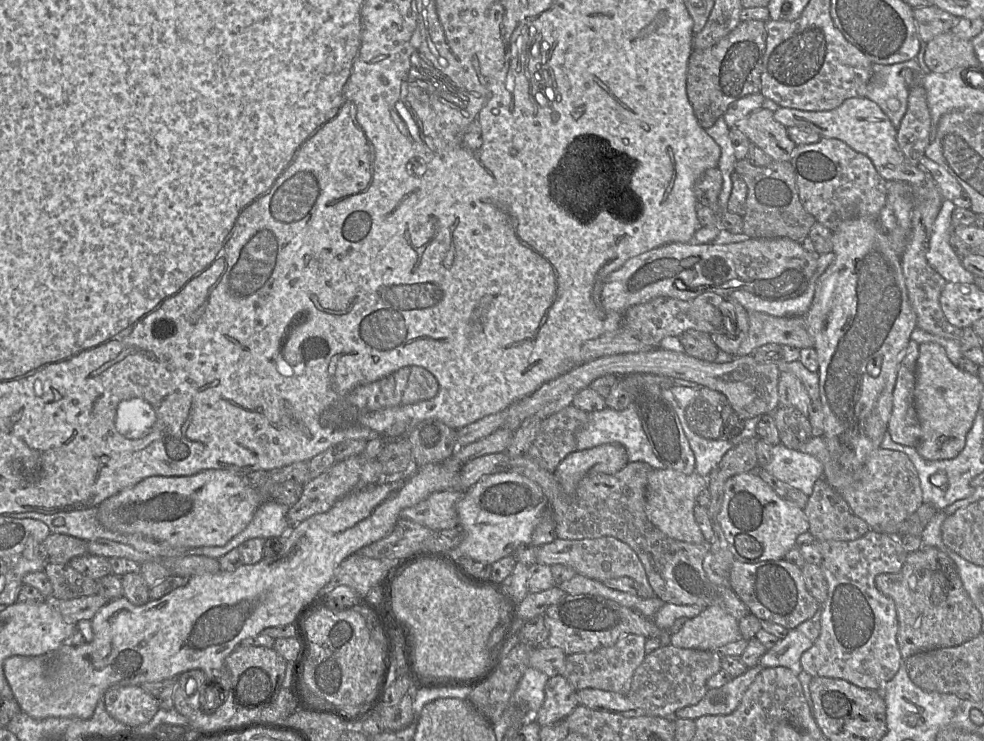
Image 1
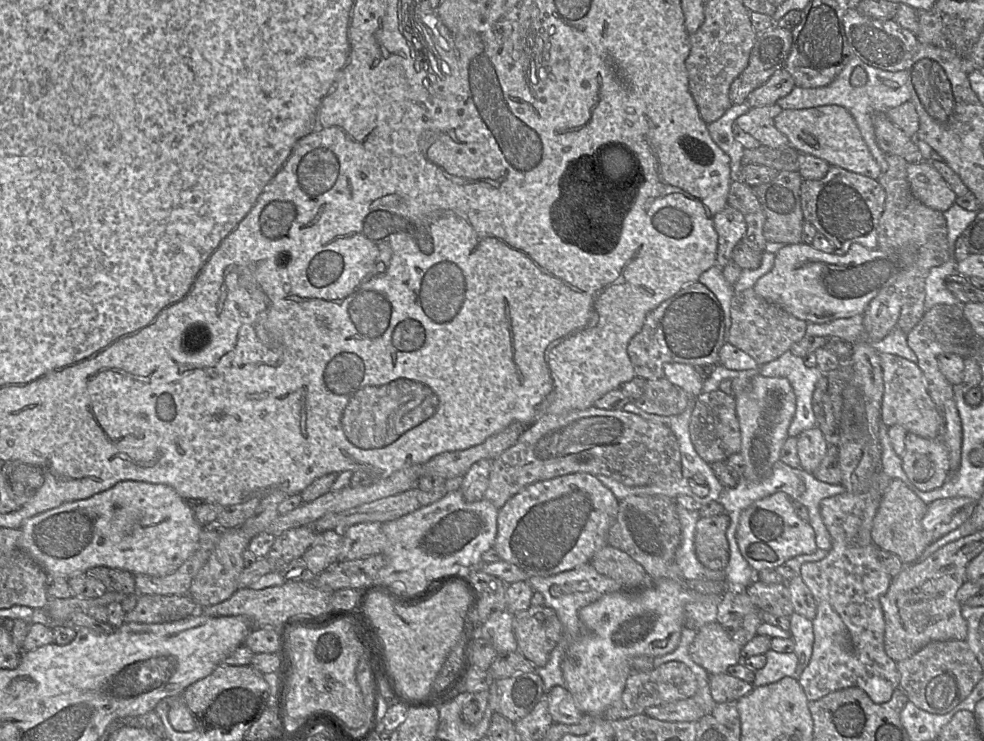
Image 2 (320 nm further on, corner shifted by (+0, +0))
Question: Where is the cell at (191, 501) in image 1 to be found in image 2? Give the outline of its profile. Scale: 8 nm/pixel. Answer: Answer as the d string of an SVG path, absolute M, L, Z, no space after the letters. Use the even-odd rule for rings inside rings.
M126 480L118 482L113 487L89 498L70 501L28 518L20 527L20 547L39 563L48 575L61 576L66 579L86 573L89 569L99 566L128 571L133 575L146 574L155 577L163 577L174 573L197 550L203 529L206 528L203 528L196 520L189 501L182 498L172 487L147 481Z

